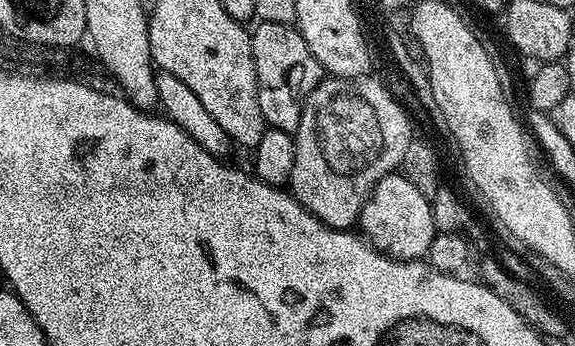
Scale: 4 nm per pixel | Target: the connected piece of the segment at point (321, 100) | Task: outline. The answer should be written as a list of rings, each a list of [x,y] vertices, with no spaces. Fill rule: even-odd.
[[[373,74],[354,76],[352,78],[329,76],[328,78],[322,79],[321,83],[315,86],[315,90],[311,90],[311,94],[305,100],[303,118],[299,118],[299,126],[293,136],[293,141],[295,142],[295,167],[291,170],[288,187],[291,189],[297,201],[300,202],[310,214],[315,218],[319,218],[322,224],[325,224],[329,228],[349,230],[360,221],[361,211],[367,202],[367,198],[372,194],[374,186],[376,186],[384,176],[396,173],[398,169],[400,169],[403,154],[407,154],[407,146],[415,138],[415,132],[413,132],[412,126],[409,125],[408,114],[401,109],[400,102],[393,97],[395,96],[394,93],[390,91],[382,81],[381,84],[373,77]]]

